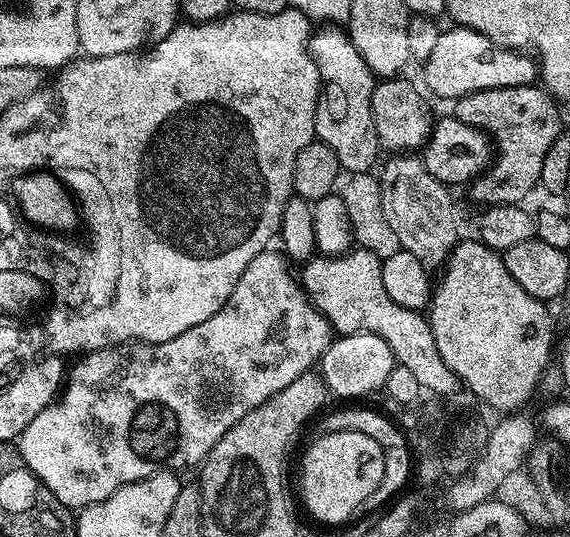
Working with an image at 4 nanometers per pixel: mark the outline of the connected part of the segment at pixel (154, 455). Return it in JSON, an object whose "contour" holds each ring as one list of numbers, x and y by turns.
{"contour":[[267,248,247,264,235,292,227,296,227,304,203,324,162,342,101,346,78,357,74,366,72,363,59,397,27,424,19,439,25,467,60,502,84,508,105,502,119,488,160,470,182,472,188,466,200,467,211,448,247,412,259,408,275,392,283,392,291,380,299,380,320,363,331,341,329,322,313,307,300,281,289,275,290,263,284,253,274,250]]}

